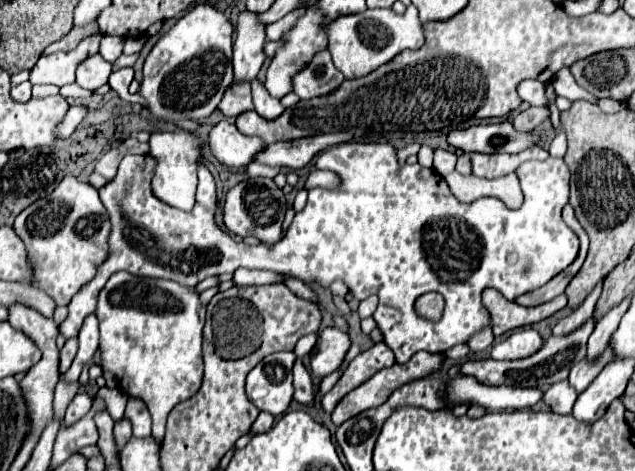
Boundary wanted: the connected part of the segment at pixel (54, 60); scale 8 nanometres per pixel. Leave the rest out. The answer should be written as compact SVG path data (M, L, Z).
M102 33L84 39L76 49L64 53L52 53L52 55L42 55L36 67L30 71L30 83L42 83L42 85L66 85L74 83L74 69L84 57L98 53Z

